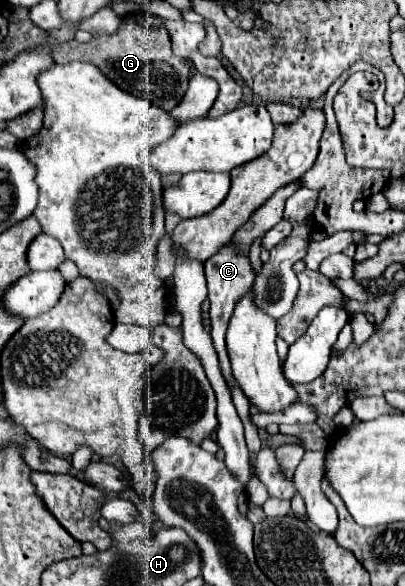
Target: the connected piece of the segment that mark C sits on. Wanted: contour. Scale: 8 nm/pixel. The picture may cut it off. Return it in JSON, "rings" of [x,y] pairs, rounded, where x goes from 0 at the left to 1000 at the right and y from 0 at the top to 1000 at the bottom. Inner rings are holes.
{"rings":[[[563,413],[553,416],[523,440],[514,440],[504,447],[504,464],[509,464],[509,478],[514,478],[514,512],[519,512],[519,546],[523,546],[523,580],[528,580],[528,594],[538,601],[538,611],[543,611],[543,628],[548,628],[548,638],[558,645],[563,655],[578,652],[578,642],[573,642],[573,625],[568,625],[568,614],[563,614],[563,601],[558,601],[558,584],[553,584],[553,573],[558,573],[558,560],[563,560],[563,546],[583,526],[583,515],[593,512],[593,505],[622,491],[622,481],[627,481],[627,461],[617,454],[617,440],[607,430],[593,430],[578,423],[583,416]]]}

